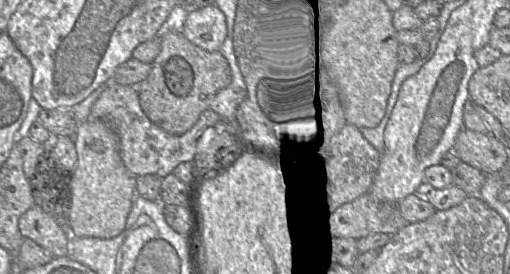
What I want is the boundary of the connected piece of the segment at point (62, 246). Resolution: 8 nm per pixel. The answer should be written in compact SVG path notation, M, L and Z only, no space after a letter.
M36 205L20 216L18 228L24 238L31 239L46 248L53 257L68 254L68 236L54 218Z

